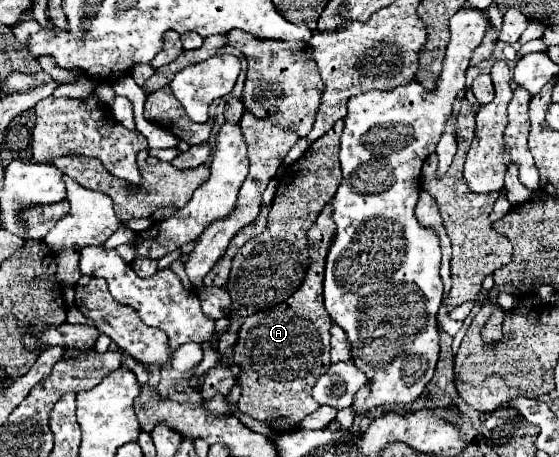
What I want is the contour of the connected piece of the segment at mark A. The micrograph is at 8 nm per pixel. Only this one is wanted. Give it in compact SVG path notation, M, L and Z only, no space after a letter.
M327 204L307 232L311 266L301 288L289 300L271 308L265 316L247 316L239 330L239 340L233 348L235 362L241 366L237 376L237 382L241 384L239 410L259 422L287 418L291 424L299 424L299 420L319 408L311 396L311 388L331 366L329 330L333 320L323 308L325 258L327 248L331 246L331 236L335 236L331 212L333 208Z

